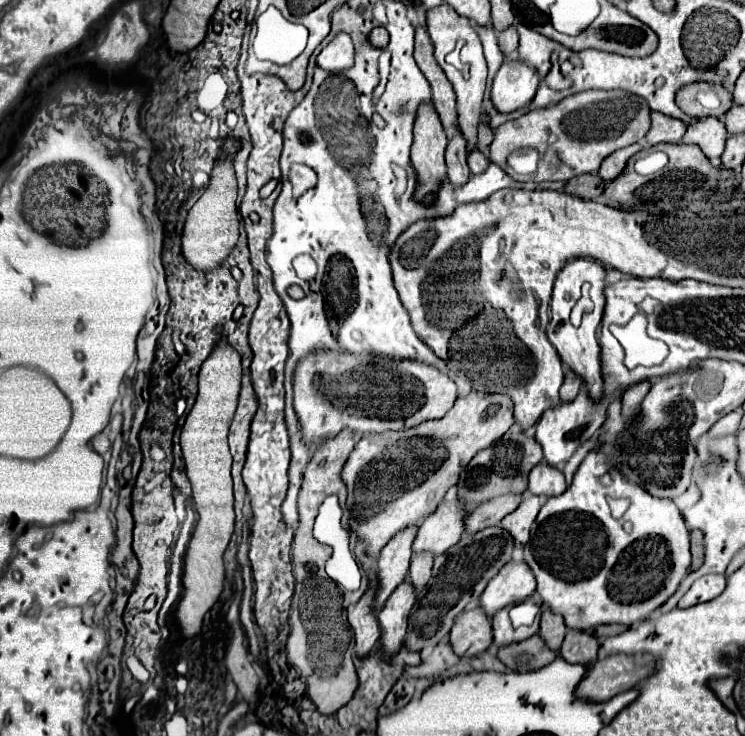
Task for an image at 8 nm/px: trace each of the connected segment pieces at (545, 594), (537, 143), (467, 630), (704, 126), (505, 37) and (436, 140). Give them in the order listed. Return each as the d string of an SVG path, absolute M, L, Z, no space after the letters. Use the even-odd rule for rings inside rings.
M600 439L600 445L586 455L574 473L572 485L562 495L550 497L542 505L532 525L530 541L524 545L524 561L538 581L536 593L540 601L548 605L552 613L562 615L568 629L588 631L608 623L642 623L668 601L686 577L686 571L690 571L690 533L678 507L672 499L652 497L642 487L636 487L636 483L628 483L616 469L612 471L614 483L608 487L602 485L598 477L610 469L608 455L610 453L604 451L604 439ZM606 495L626 495L630 499L630 507L622 519L612 519Z
M582 91L576 95L570 95L562 99L556 105L528 111L526 115L506 121L500 127L494 129L494 141L490 145L490 161L504 169L506 155L512 149L522 147L536 147L542 153L542 171L532 175L532 181L568 181L582 173L592 173L600 167L602 159L614 153L616 149L622 149L626 145L632 145L640 141L650 129L650 109L642 97L636 97L626 91Z
M480 607L458 615L450 633L450 643L460 657L480 655L492 645L492 627Z
M718 117L696 119L688 125L682 143L696 143L708 159L718 159L726 145L726 127Z
M514 27L502 31L498 35L498 43L500 43L500 51L506 55L506 57L516 57L516 49L518 49L518 33Z
M422 105L414 123L414 145L412 145L412 167L418 175L416 195L420 199L424 191L438 189L446 179L446 151L448 137L440 125L438 113L432 105Z

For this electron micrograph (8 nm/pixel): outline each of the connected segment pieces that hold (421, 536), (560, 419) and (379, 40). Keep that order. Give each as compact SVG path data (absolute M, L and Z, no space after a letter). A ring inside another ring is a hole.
M442 501L442 505L424 519L418 527L416 539L412 543L412 551L428 551L432 555L440 555L448 551L454 543L460 541L462 535L462 519L464 519L464 503Z
M582 389L572 403L560 403L558 407L544 411L540 421L536 423L536 441L544 449L544 461L552 467L562 467L574 455L574 451L600 429L604 421L606 407L592 403L586 389Z
M376 27L376 29L370 33L370 43L372 43L374 47L378 47L378 49L384 49L384 47L388 45L388 39L390 39L390 35L388 35L388 31L386 31L384 27Z

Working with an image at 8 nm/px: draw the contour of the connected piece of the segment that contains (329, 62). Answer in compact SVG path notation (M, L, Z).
M338 33L316 57L316 63L330 71L342 71L354 65L354 47L352 47L352 39L348 33Z

